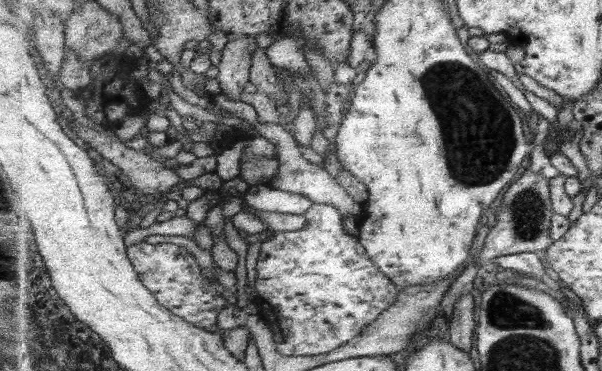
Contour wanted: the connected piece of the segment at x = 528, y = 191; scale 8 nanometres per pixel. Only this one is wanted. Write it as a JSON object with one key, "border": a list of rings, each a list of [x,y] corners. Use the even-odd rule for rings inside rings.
{"border":[[[526,170],[518,181],[509,186],[501,205],[501,212],[494,215],[497,222],[486,238],[484,249],[479,255],[472,255],[467,263],[480,263],[482,260],[490,261],[495,257],[524,252],[540,253],[554,243],[550,239],[550,223],[554,213],[550,201],[550,179]]]}

